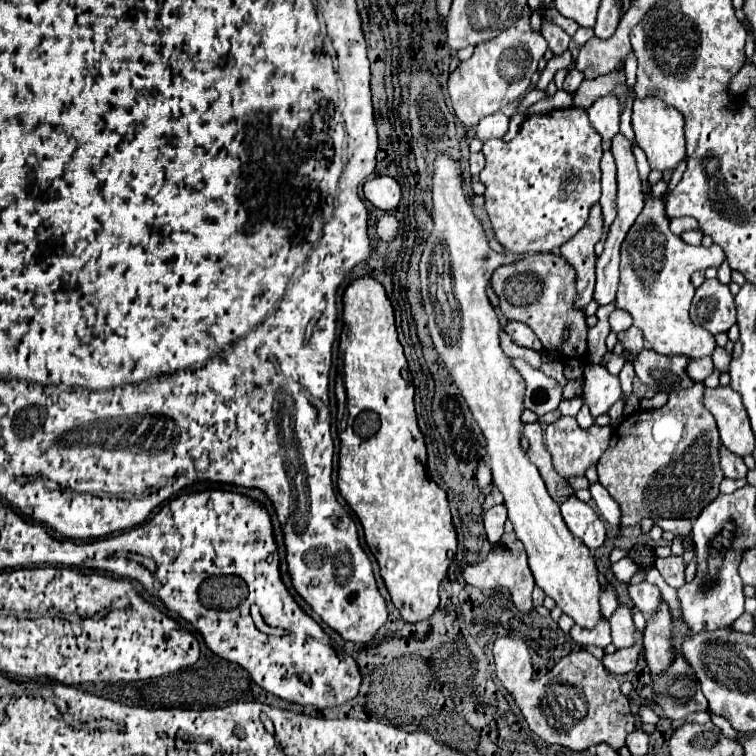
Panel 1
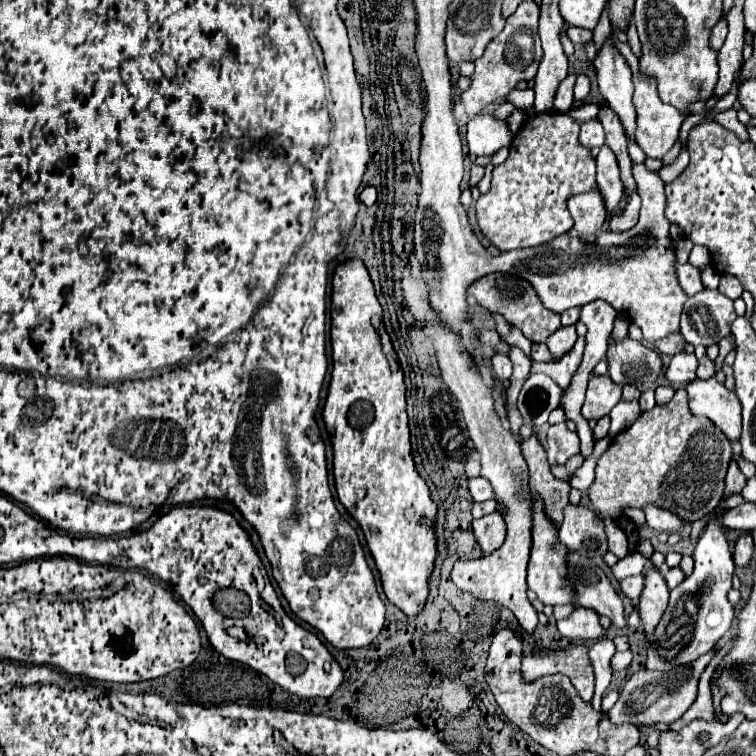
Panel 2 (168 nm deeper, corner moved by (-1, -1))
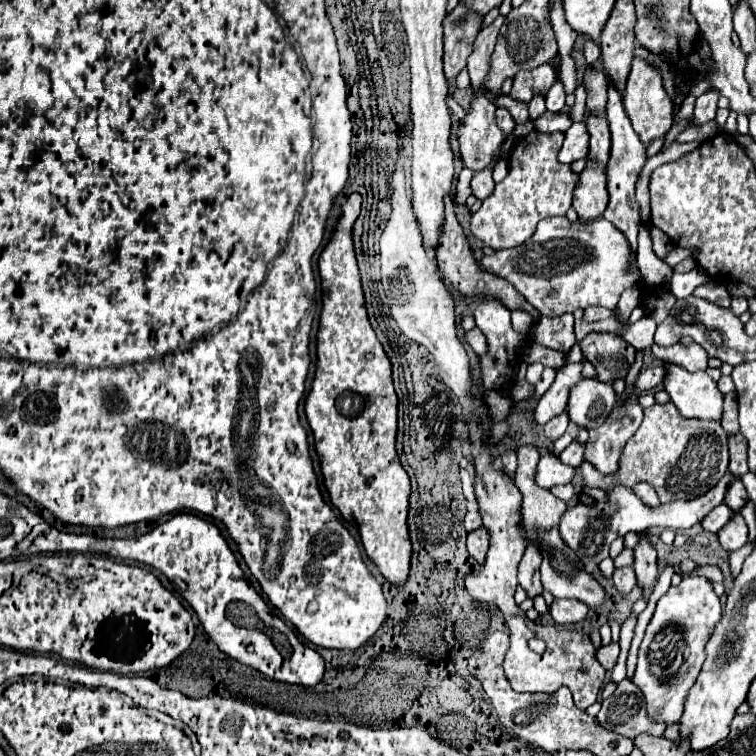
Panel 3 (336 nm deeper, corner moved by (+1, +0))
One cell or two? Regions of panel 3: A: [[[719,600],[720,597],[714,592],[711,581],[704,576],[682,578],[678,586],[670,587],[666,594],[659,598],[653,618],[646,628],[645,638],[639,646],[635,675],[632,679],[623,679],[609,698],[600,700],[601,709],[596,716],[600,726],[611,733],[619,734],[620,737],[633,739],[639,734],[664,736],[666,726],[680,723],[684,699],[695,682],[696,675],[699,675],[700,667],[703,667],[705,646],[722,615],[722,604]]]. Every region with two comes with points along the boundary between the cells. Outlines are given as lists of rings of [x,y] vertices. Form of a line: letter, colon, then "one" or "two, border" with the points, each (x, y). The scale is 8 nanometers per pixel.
A: two, border (632, 679), (631, 681), (639, 689), (643, 697), (646, 715), (652, 720), (666, 725)

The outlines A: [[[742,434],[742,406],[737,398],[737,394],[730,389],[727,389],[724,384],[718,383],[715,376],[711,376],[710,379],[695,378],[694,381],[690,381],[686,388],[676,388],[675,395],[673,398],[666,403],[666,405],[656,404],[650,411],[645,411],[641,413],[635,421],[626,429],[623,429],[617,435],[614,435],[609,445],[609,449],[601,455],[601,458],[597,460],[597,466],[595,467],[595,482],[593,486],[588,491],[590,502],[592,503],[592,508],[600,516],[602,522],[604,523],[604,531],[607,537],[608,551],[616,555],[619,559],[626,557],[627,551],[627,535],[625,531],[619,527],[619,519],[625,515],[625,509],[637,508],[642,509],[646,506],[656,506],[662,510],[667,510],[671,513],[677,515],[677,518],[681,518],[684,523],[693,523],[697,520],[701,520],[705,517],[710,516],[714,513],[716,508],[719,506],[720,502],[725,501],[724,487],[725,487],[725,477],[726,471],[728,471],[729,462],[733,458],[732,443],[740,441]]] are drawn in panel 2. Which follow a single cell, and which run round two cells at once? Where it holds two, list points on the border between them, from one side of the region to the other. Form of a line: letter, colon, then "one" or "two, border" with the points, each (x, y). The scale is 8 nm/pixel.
A: two, border (686, 388), (688, 408), (694, 414), (707, 417), (731, 443)

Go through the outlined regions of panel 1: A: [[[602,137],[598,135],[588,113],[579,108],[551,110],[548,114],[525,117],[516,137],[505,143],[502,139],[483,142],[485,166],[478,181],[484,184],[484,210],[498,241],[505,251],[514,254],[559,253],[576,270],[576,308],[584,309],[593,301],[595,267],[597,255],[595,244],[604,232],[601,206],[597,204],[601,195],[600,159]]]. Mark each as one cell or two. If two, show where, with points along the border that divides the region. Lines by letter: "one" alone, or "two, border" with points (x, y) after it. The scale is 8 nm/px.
A: two, border (596, 204), (590, 207), (586, 223), (558, 249), (559, 252)

